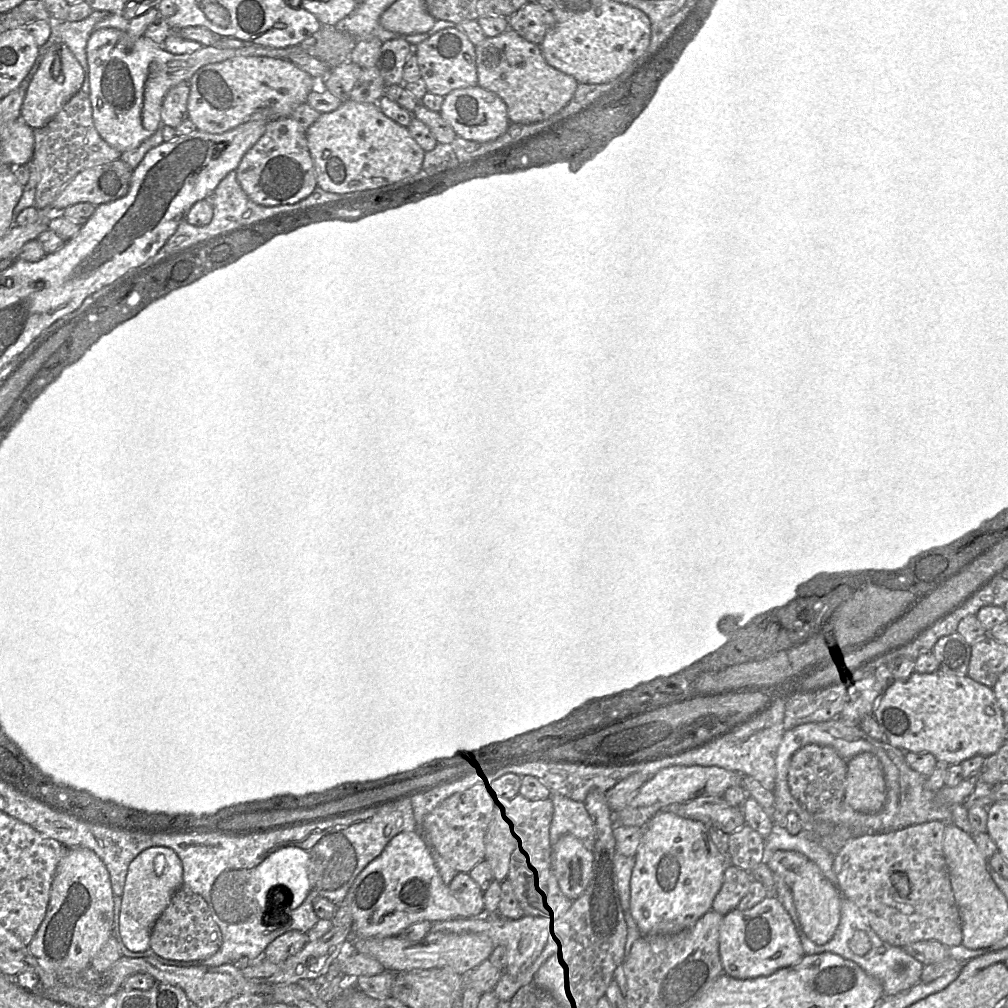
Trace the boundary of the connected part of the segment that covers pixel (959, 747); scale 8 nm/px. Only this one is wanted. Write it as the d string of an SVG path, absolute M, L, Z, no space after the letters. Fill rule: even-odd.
M915 671L905 681L892 682L878 701L874 717L892 746L905 752L929 752L949 765L976 755L990 756L1005 742L1003 711L993 689L968 675Z

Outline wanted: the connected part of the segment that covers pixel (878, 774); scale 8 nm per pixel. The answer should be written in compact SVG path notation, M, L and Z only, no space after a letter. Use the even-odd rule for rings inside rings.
M861 753L848 761L843 804L863 814L879 812L886 800L886 780L880 761L872 753Z

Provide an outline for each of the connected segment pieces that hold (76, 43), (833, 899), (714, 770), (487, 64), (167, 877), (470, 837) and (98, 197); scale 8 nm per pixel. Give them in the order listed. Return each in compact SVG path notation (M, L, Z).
M93 11L91 15L77 22L52 22L52 33L47 43L41 47L44 52L55 43L65 44L84 71L84 80L80 91L90 92L89 67L86 55L86 46L88 39L95 30L97 23L108 17L110 13L102 11Z
M775 851L764 860L773 873L780 875L793 895L795 909L804 934L818 945L825 944L835 934L841 917L842 895L806 856L792 851Z
M673 766L659 771L640 789L631 803L616 813L616 824L646 826L659 812L698 797L723 796L732 786L742 787L744 775L717 766Z
M512 28L475 46L478 85L498 95L507 106L510 123L529 124L548 119L572 98L578 82L550 66L539 45L527 41Z
M148 848L130 863L120 910L120 933L130 951L144 952L150 948L151 932L156 921L183 884L182 862L170 848Z
M473 791L454 794L444 800L423 821L418 831L425 841L445 884L455 876L473 869L484 857L489 817L479 812Z
M120 159L79 172L61 191L47 212L53 215L77 203L94 206L125 196L133 169Z

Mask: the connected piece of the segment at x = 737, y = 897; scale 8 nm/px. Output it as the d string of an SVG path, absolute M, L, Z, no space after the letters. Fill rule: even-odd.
M729 865L725 870L724 883L713 901L712 909L725 915L736 908L753 881L750 871Z

